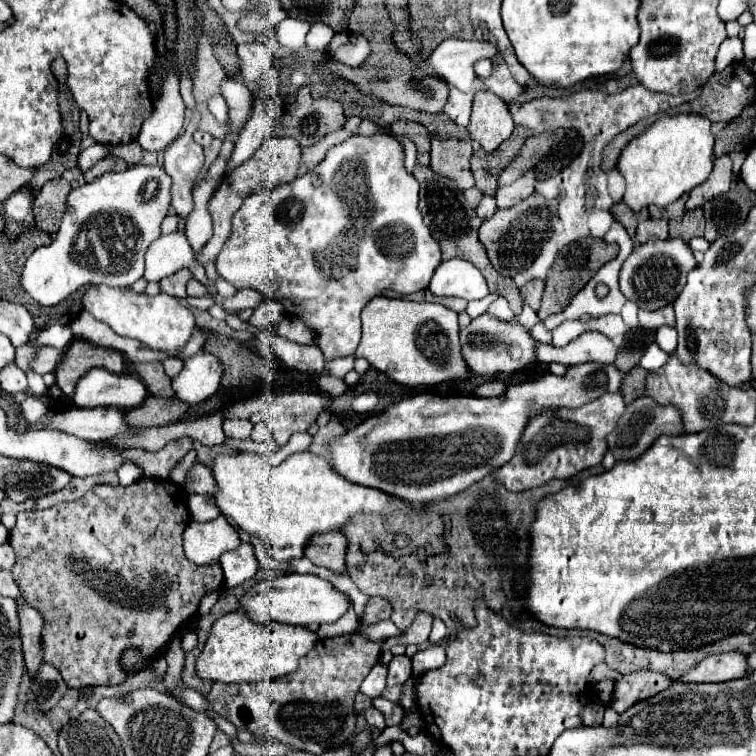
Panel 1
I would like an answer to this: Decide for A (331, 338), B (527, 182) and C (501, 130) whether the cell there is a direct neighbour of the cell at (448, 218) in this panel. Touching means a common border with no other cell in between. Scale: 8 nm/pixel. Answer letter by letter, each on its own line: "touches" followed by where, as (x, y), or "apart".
A: touches (422, 217)
B: apart
C: apart

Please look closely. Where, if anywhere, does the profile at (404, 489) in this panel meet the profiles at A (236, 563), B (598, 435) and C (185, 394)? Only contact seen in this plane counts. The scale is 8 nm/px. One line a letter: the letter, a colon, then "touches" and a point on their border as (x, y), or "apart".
A: apart
B: touches (547, 408)
C: apart

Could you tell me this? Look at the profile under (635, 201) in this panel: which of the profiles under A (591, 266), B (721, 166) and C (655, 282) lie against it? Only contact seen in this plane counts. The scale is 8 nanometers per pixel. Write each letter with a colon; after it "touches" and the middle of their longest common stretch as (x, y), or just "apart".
A: apart
B: touches (706, 179)
C: apart

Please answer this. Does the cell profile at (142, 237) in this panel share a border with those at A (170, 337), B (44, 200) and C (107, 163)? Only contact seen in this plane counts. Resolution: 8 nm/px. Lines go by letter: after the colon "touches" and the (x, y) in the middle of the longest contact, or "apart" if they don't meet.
A: touches (110, 285)
B: touches (65, 209)
C: touches (101, 175)

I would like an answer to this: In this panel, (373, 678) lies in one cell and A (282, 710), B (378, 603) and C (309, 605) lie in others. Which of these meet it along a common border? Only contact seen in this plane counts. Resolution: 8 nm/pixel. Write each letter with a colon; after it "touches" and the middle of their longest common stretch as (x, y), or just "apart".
A: touches (367, 675)
B: apart
C: apart

